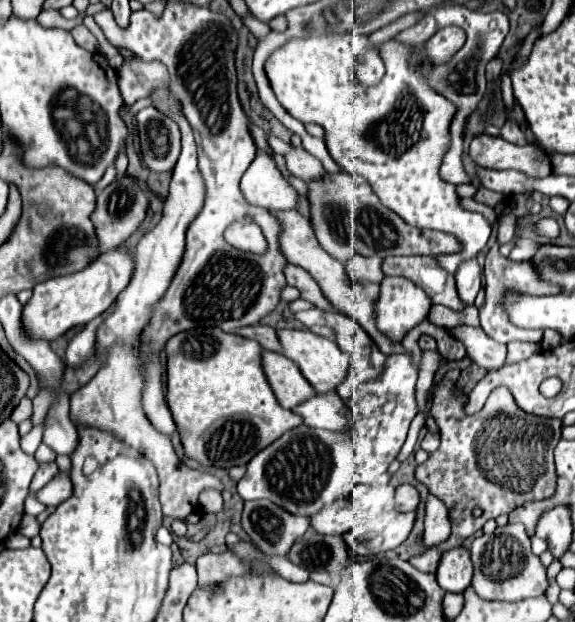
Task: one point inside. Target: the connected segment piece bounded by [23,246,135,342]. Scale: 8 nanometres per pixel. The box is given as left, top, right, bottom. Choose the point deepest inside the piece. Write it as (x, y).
(58, 304)

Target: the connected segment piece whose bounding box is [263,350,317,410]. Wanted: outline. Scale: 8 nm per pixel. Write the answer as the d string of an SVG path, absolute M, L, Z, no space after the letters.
M263 352L263 370L267 374L267 380L279 400L279 404L287 410L293 410L295 406L309 400L309 396L315 396L317 392L311 388L311 384L305 380L305 376L299 372L299 368L283 354L277 352Z

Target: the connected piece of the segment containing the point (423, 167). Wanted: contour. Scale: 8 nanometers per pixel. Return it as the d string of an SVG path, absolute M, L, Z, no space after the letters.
M339 32L339 34L291 38L285 46L275 50L265 62L267 78L281 104L303 104L303 108L307 108L307 122L315 122L325 128L325 142L333 160L345 172L353 176L363 176L389 210L399 214L409 226L433 228L447 234L455 234L459 238L459 244L463 244L459 252L435 256L439 268L447 270L449 274L455 274L463 262L479 256L479 252L485 248L491 236L489 222L481 214L461 210L457 204L455 184L443 182L437 174L441 156L449 146L449 122L455 114L455 106L447 98L433 92L425 84L425 80L417 76L415 68L407 64L407 48L393 40L378 47L378 52L387 68L385 78L375 88L356 85L353 81L353 72L355 74L355 69L358 69L358 59L363 49L369 45L368 36Z

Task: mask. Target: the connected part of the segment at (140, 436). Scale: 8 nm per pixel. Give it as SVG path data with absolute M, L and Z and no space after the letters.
M113 346L109 351L107 366L103 366L95 378L71 394L71 420L75 426L99 428L103 432L111 432L117 440L129 444L129 448L137 448L147 460L151 460L159 474L159 498L163 506L163 516L171 516L175 520L185 520L189 514L197 510L199 494L207 488L223 490L223 482L205 470L189 468L179 462L169 436L157 432L151 422L145 418L141 408L141 388L143 388L143 354L139 350L129 350L124 346Z

